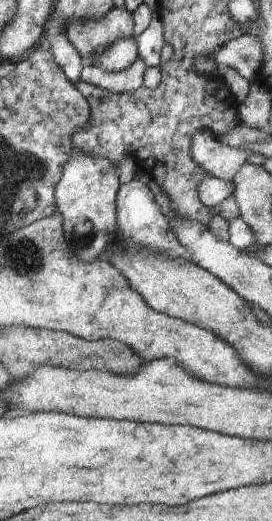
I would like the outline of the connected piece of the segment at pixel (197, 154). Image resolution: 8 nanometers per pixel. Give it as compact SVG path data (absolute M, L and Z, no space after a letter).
M202 129L196 131L190 139L190 153L192 159L198 163L204 171L208 171L218 179L224 179L228 183L233 183L234 175L238 169L246 163L250 157L250 151L233 148L223 141L218 141L214 133Z

